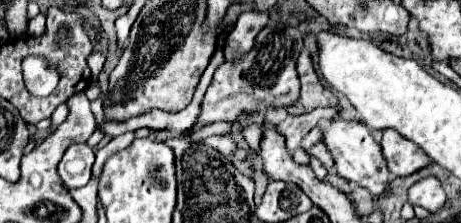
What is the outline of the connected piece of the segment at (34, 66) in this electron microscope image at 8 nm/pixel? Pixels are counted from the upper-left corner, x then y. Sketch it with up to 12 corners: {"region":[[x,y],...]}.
{"region":[[49,60],[22,62],[25,86],[33,96],[49,96],[59,84]]}

